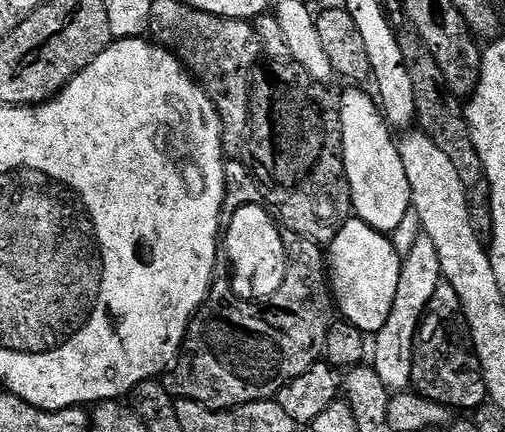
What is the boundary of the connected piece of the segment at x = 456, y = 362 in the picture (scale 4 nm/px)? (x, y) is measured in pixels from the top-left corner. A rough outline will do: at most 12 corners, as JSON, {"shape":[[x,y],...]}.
{"shape":[[445,281],[415,334],[411,387],[459,413],[488,402]]}

